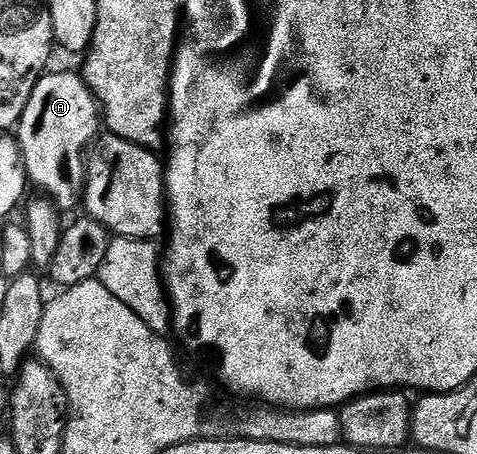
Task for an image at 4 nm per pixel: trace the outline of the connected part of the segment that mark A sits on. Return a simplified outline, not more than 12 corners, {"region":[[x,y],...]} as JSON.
{"region":[[47,72],[16,126],[29,184],[79,208],[98,100]]}

